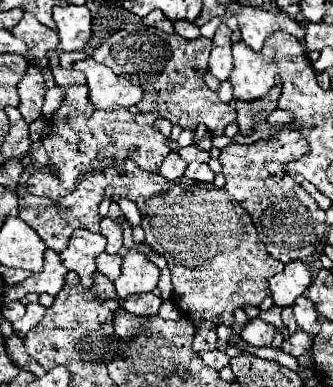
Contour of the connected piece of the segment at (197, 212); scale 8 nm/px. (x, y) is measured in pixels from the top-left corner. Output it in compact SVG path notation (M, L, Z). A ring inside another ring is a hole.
M125 161L123 165L113 165L111 169L107 169L107 173L103 173L105 175L105 179L107 179L107 189L105 189L105 195L107 197L127 197L127 199L131 199L137 207L139 207L139 211L141 211L141 227L143 227L143 231L145 231L145 241L157 251L157 253L161 253L165 259L167 259L167 263L169 263L169 269L171 269L171 283L173 283L173 305L181 311L181 315L183 317L187 317L193 325L195 325L195 339L193 339L193 349L195 349L195 353L201 353L201 351L211 351L211 349L215 349L215 345L217 345L217 323L215 323L215 319L219 317L221 319L221 323L225 323L225 325L233 325L235 323L235 319L233 319L233 311L237 309L237 307L245 307L245 305L253 305L253 307L259 307L259 303L265 299L265 297L271 297L271 289L269 289L269 277L273 277L275 273L279 273L279 271L283 271L283 263L281 261L277 261L277 259L273 259L269 253L267 253L267 249L265 249L265 245L263 245L263 241L259 241L259 235L257 235L257 229L255 229L255 225L253 225L253 221L251 221L251 217L249 217L249 213L225 191L225 189L217 189L213 183L201 183L201 181L193 181L193 179L189 179L189 177L179 177L177 181L167 181L163 175L159 175L159 173L151 173L151 171L145 171L145 169L141 169L135 161Z

